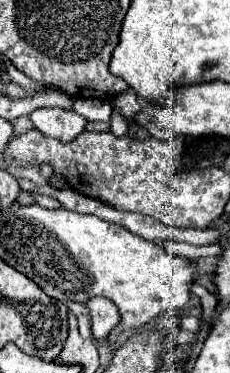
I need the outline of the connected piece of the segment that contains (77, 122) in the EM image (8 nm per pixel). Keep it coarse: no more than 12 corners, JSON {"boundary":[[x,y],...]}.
{"boundary":[[35,109],[31,117],[43,135],[71,143],[87,125],[79,113]]}

